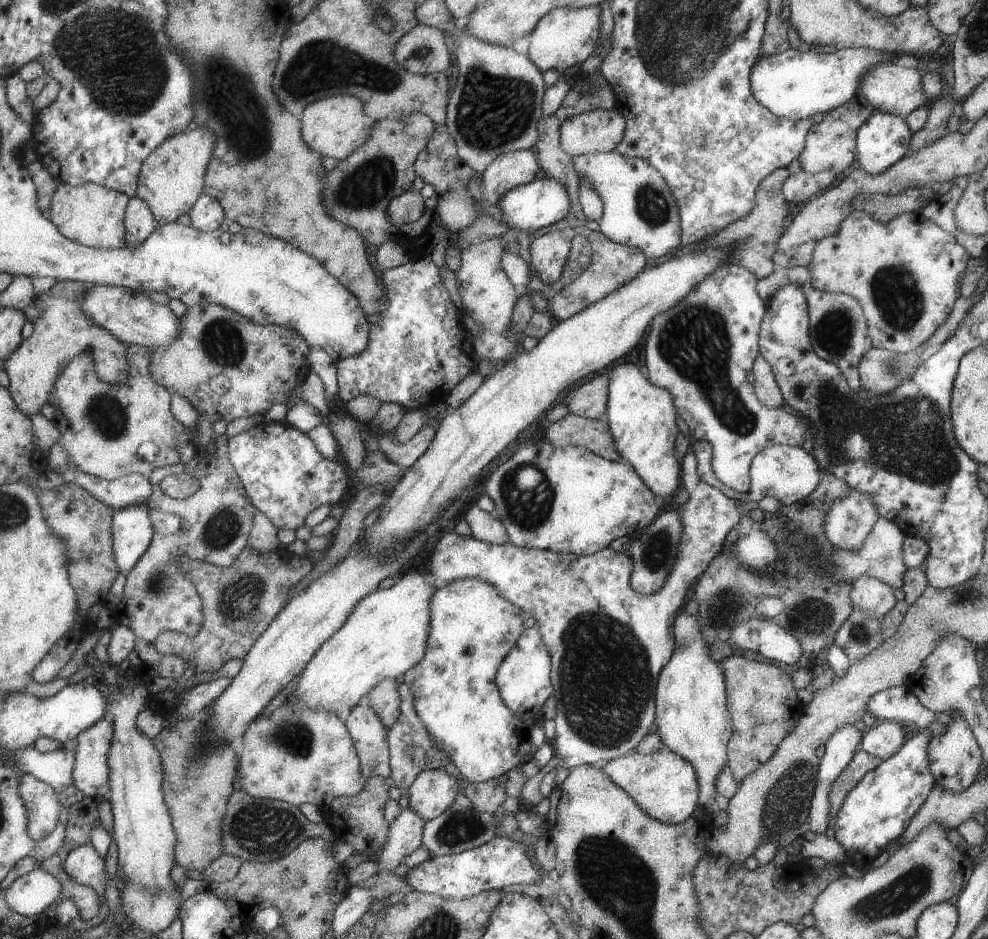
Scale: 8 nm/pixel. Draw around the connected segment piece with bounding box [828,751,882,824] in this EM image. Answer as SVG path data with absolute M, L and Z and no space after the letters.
M857 751L855 757L844 766L835 784L831 788L829 799L829 823L836 817L839 807L845 798L845 795L862 779L862 776L877 766L882 760L867 754L865 751Z

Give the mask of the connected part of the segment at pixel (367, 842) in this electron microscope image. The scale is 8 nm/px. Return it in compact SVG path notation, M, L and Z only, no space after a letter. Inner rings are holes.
M372 776L364 781L363 788L352 797L333 798L329 806L323 808L323 818L334 834L336 840L347 843L354 848L353 854L366 854L374 858L377 849L386 842L388 823L383 819L383 807L389 800L389 787L380 776Z

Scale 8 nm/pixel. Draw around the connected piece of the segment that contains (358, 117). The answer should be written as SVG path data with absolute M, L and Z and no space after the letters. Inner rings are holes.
M333 95L313 101L300 116L305 144L322 157L329 156L338 161L349 156L354 148L367 140L375 121L364 113L363 106L360 99L351 95Z

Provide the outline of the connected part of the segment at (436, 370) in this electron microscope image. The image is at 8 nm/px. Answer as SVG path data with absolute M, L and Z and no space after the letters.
M429 254L413 257L405 264L384 270L381 275L386 304L380 320L369 325L368 344L355 356L335 360L337 394L342 403L358 394L369 395L381 403L395 403L406 411L419 410L443 402L465 376L476 373L477 358L472 334L465 328L463 312L459 311L443 287L443 282Z

